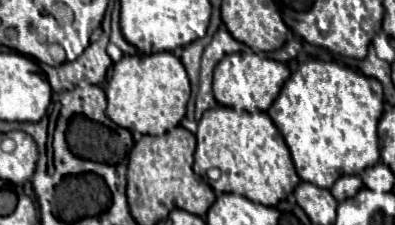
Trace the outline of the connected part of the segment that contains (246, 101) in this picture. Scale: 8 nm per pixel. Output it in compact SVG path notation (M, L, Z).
M238 52L224 56L214 68L214 96L218 104L228 108L240 108L246 112L266 112L280 94L282 84L290 78L290 68L284 62L276 62L254 52Z

